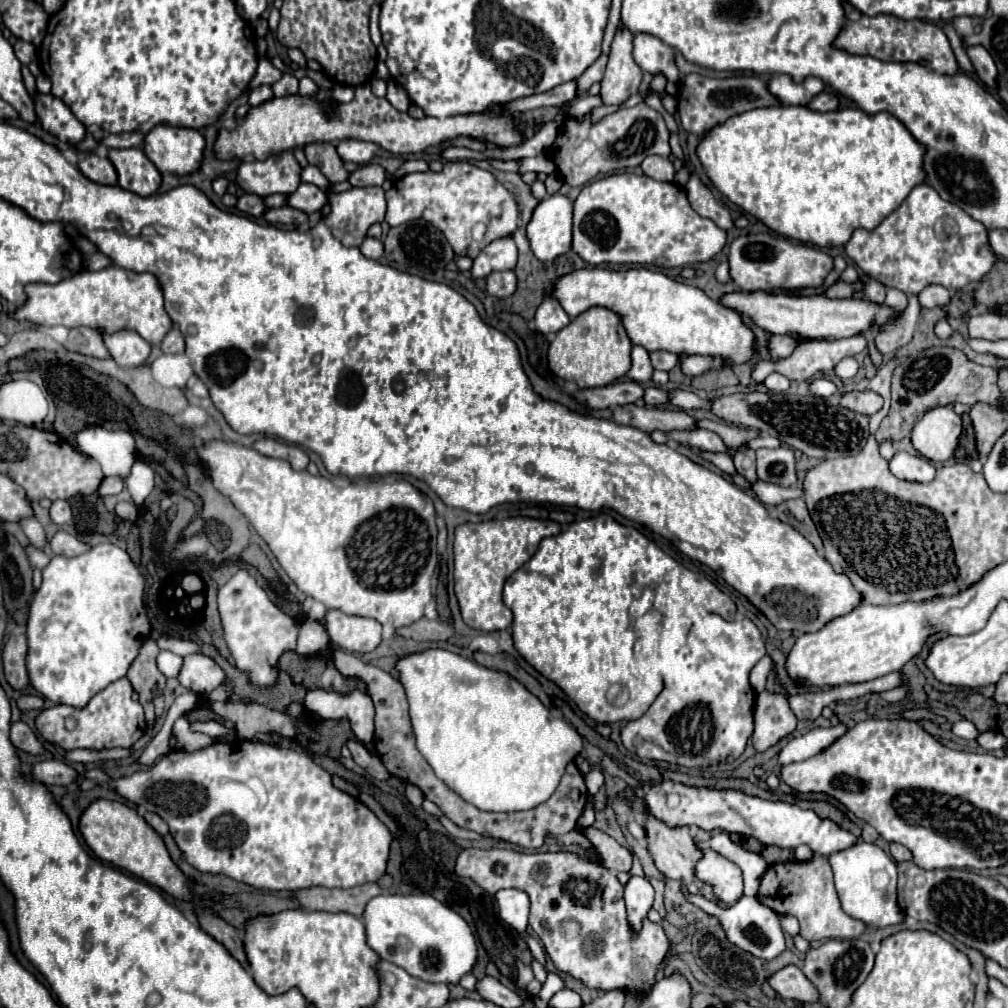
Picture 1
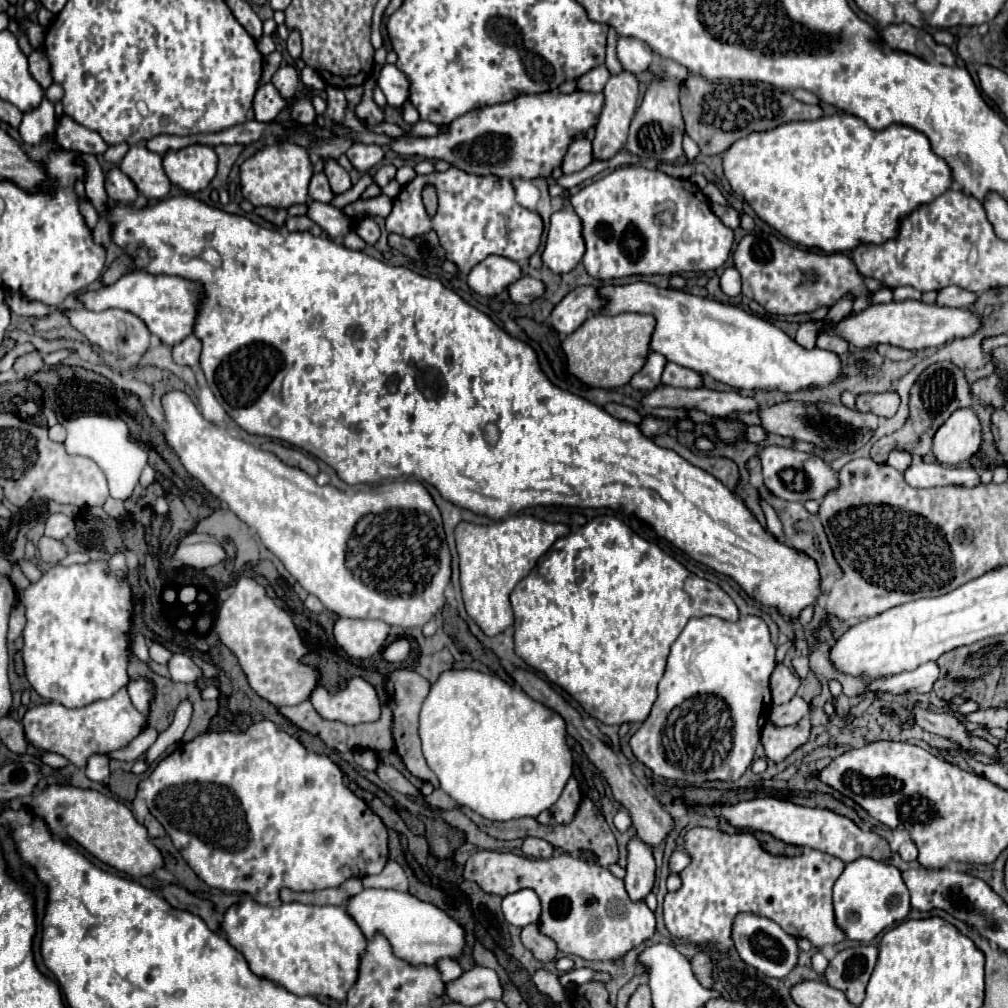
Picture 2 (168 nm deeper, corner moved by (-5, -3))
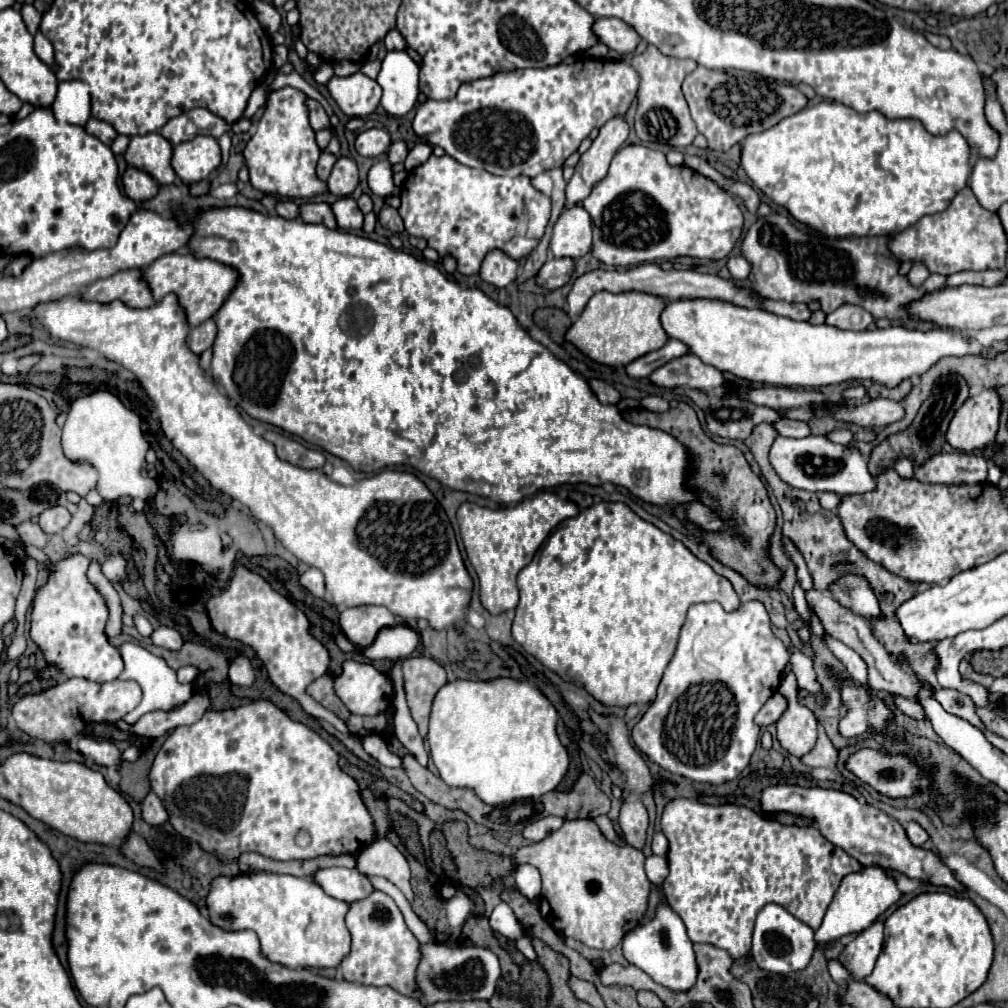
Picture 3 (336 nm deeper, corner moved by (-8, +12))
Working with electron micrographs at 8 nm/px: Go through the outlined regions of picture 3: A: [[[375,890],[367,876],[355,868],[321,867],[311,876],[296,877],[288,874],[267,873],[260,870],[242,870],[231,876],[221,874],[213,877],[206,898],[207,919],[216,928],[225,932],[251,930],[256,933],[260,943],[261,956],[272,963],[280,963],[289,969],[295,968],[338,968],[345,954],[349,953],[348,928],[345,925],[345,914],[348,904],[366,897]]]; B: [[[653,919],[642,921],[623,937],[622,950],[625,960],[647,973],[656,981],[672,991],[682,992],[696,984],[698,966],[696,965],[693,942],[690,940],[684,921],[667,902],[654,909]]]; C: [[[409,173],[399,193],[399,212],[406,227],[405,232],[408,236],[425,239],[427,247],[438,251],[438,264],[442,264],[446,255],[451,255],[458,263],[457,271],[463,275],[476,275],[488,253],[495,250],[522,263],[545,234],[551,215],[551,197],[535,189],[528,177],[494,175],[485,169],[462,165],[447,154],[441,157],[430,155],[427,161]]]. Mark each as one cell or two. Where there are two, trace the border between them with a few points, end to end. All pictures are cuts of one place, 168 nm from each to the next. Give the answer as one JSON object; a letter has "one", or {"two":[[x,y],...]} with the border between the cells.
{"A":{"two":[[311,876],[311,880],[327,894],[343,900],[347,904]]},"B":"one","C":"one"}

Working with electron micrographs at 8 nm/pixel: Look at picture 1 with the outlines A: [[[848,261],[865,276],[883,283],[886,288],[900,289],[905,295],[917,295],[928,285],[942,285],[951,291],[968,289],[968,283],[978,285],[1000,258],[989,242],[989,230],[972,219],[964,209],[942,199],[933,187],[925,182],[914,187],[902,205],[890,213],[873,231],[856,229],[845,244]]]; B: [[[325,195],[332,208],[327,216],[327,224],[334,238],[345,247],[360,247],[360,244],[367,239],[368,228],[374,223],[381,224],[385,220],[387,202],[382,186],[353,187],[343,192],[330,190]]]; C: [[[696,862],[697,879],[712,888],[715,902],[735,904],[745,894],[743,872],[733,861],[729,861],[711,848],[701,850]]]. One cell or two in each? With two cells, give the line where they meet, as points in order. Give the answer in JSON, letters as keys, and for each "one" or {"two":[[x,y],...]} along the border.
{"A":"one","B":"one","C":"one"}

